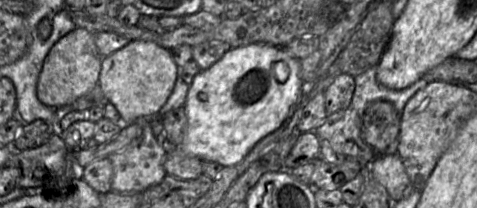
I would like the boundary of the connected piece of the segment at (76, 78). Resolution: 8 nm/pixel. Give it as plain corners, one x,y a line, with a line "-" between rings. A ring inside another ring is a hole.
76,28
62,37
44,60
37,82
37,97
45,105
58,108
73,103
89,92
99,81
102,57
94,42
94,35
84,28

